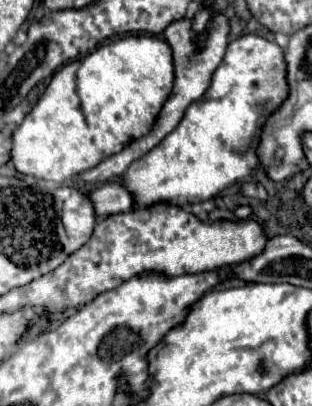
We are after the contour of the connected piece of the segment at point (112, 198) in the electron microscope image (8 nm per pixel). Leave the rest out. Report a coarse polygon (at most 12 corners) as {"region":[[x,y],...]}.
{"region":[[118,182],[92,190],[98,216],[128,212],[132,192]]}

